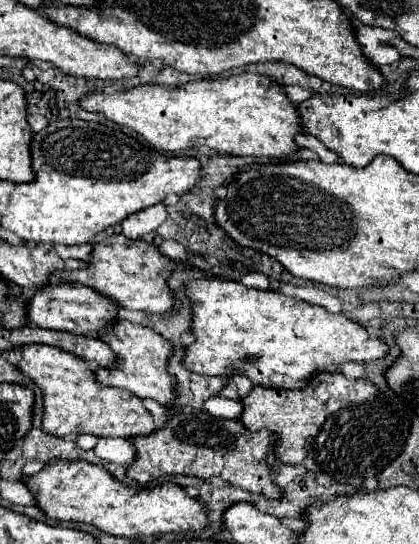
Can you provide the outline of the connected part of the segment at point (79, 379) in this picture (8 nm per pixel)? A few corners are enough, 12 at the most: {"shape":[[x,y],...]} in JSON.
{"shape":[[52,345],[22,347],[56,437],[156,431],[130,391]]}

